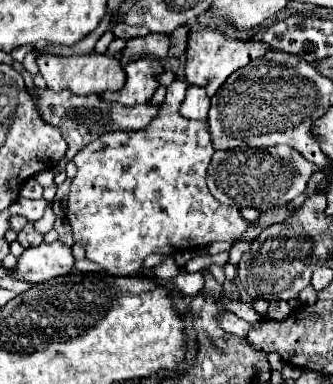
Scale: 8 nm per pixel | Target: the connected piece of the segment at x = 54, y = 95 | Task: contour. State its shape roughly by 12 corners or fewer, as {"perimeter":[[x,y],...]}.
{"perimeter":[[32,93],[44,123],[68,143],[66,159],[102,133],[146,129],[160,105],[122,107],[100,95]]}

